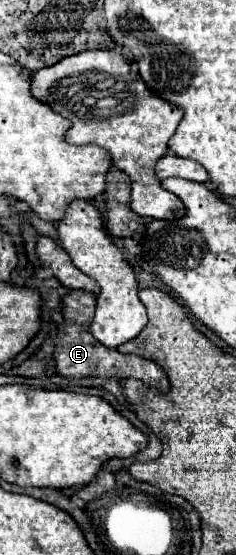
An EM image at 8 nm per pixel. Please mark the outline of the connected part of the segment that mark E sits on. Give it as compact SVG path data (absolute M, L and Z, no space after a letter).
M70 290L64 296L64 316L66 326L58 332L58 346L56 346L56 370L60 376L66 378L84 378L84 376L98 376L98 378L138 378L144 384L156 386L162 392L170 390L166 372L152 360L146 360L136 354L120 354L118 350L110 350L96 342L96 338L90 334L90 322L94 318L96 310L96 296L86 290Z

